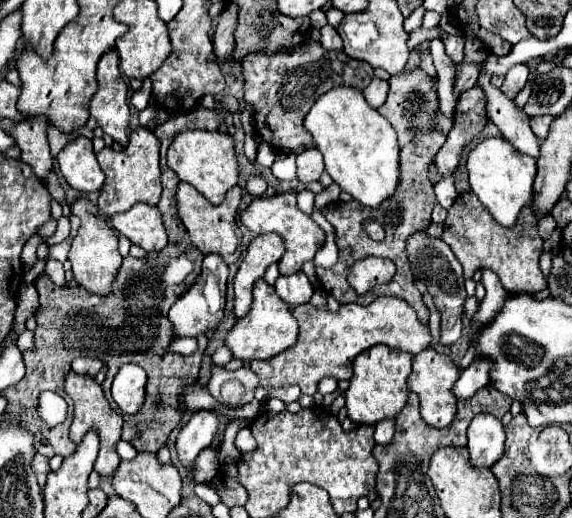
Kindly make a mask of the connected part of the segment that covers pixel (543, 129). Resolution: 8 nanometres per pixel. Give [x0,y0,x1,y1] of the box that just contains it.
[531,115,555,140]

